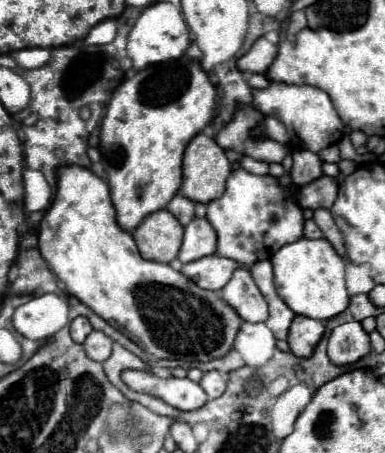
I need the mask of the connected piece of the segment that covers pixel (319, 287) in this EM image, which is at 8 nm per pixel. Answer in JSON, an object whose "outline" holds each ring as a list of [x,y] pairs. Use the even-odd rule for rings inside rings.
{"outline":[[[299,239],[283,245],[273,257],[273,273],[279,297],[295,313],[311,319],[327,321],[349,305],[349,293],[345,289],[345,261],[335,253],[327,239]]]}

